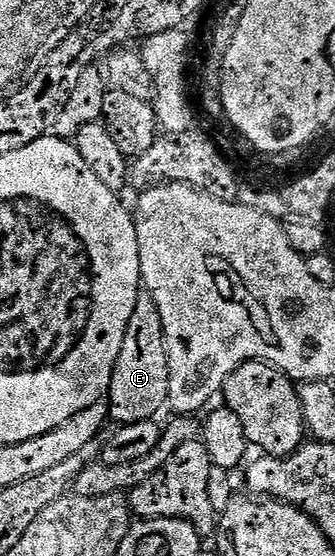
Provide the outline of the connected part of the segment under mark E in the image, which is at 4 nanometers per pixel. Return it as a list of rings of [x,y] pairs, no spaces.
[[[142,294],[136,302],[136,310],[132,310],[132,318],[124,334],[124,346],[112,374],[108,393],[108,416],[118,426],[153,420],[162,407],[167,407],[169,399],[170,371],[160,310],[152,297]]]

